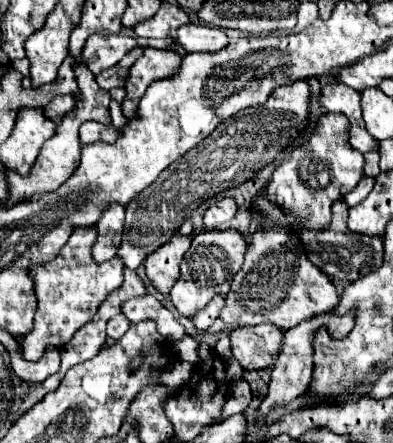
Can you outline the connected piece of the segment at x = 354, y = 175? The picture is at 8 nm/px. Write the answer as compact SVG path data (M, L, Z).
M342 113L324 115L310 141L304 143L306 141L300 138L298 145L291 149L290 155L272 173L272 179L264 189L266 197L278 205L284 215L296 217L296 225L308 229L326 229L332 219L332 203L344 199L344 195L348 195L362 179L364 157L362 153L356 153L352 145L348 145L348 129L350 123Z

